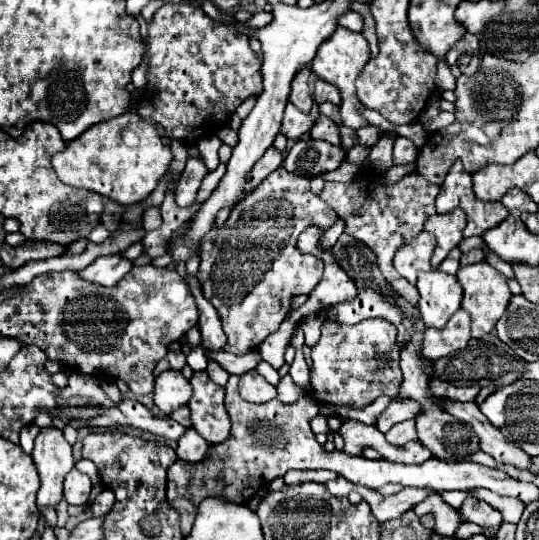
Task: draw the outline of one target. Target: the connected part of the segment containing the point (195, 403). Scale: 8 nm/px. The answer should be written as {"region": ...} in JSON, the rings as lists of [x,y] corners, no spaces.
{"region":[[[205,370],[193,372],[191,386],[195,394],[187,406],[191,410],[193,428],[209,444],[223,442],[229,436],[229,428],[231,428],[231,420],[223,404],[225,388],[217,386]]]}

